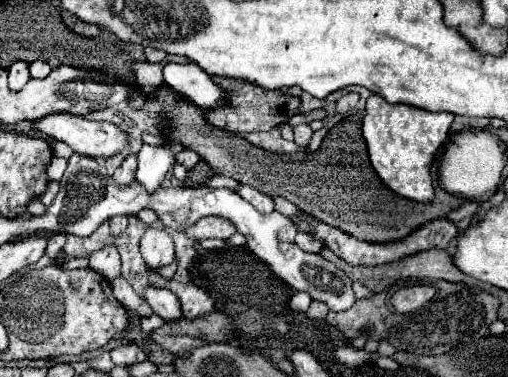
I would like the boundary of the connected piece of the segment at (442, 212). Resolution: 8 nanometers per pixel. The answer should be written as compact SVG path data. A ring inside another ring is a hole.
M160 85L156 91L148 93L146 101L160 107L160 135L164 137L164 141L176 145L180 143L184 149L196 151L214 169L216 175L232 177L238 183L250 185L270 197L280 195L292 201L310 217L318 217L318 221L342 229L344 233L362 241L400 241L402 237L414 233L414 229L420 229L434 219L446 219L450 211L458 209L466 201L464 197L454 197L446 193L438 183L436 197L430 203L416 203L392 193L370 165L366 143L362 137L360 115L348 115L340 123L336 123L326 133L320 149L314 153L298 151L292 155L278 155L252 145L240 135L222 131L206 123L202 111L196 105L174 97L174 91L168 85ZM180 103L182 113L176 113Z

